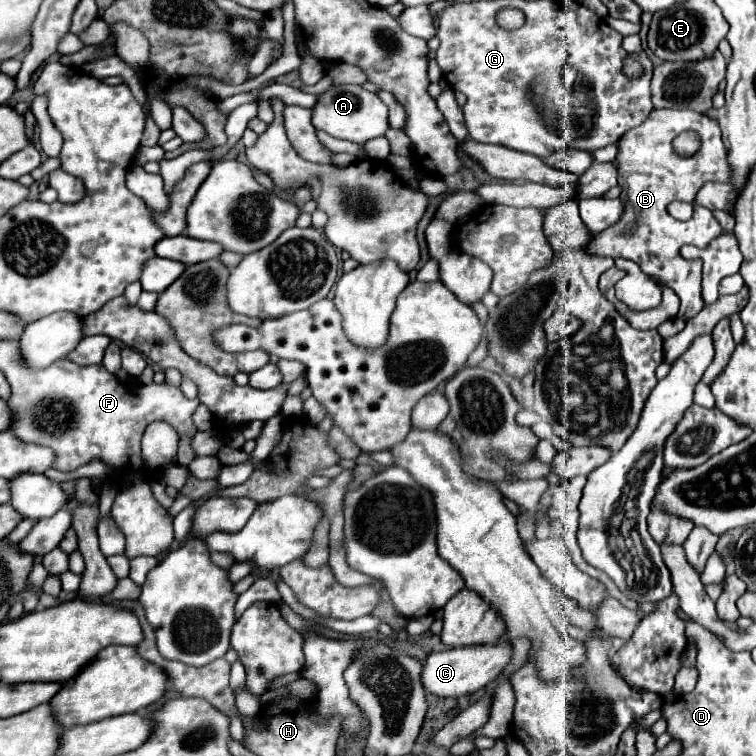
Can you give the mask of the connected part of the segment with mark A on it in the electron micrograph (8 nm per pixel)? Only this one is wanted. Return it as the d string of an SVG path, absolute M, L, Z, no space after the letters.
M331 86L319 96L317 106L313 108L313 126L325 130L333 138L351 140L355 144L365 144L367 140L379 138L387 132L387 106L377 98L377 94L363 90L361 86Z

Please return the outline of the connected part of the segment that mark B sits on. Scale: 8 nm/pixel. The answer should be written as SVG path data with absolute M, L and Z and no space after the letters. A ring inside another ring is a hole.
M653 110L643 124L623 134L623 138L617 142L617 148L619 150L613 164L619 172L617 180L623 188L621 202L625 204L625 212L617 224L595 234L585 246L585 252L593 256L633 260L647 276L659 280L679 296L679 318L689 320L703 310L703 298L699 298L701 262L699 258L685 260L679 250L685 244L693 244L697 248L707 246L707 242L719 234L721 226L707 208L693 204L693 218L679 222L667 212L667 206L673 200L693 202L695 190L699 190L703 182L727 180L727 158L721 142L719 122L693 110ZM683 130L695 130L703 142L701 150L691 158L681 158L671 146L673 138Z

